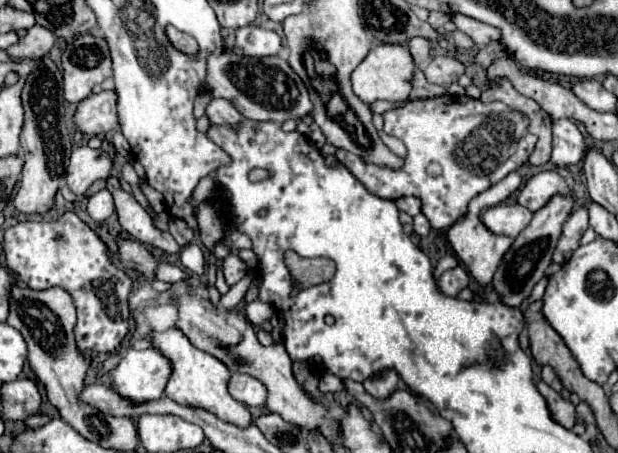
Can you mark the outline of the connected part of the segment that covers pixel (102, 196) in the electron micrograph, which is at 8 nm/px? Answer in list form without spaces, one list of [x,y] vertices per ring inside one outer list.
[[[103,188],[103,190],[99,190],[97,194],[93,194],[91,198],[89,198],[89,204],[87,204],[87,212],[89,212],[89,216],[93,218],[93,220],[105,220],[105,218],[109,218],[111,214],[113,214],[113,210],[115,210],[115,206],[113,206],[113,198],[111,198],[111,194]]]

